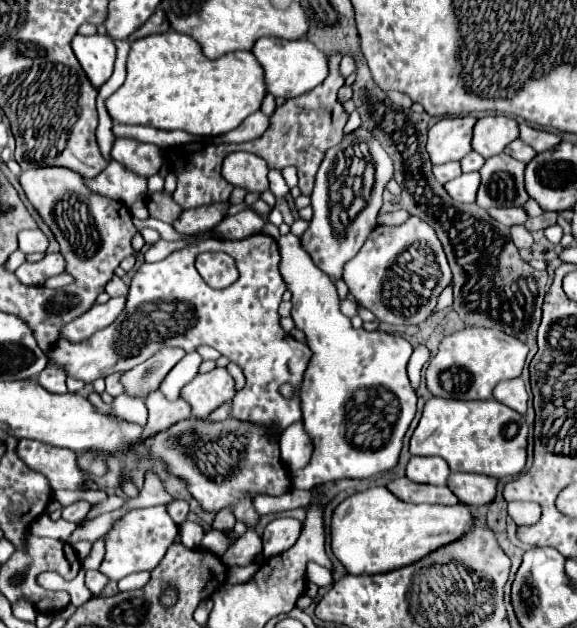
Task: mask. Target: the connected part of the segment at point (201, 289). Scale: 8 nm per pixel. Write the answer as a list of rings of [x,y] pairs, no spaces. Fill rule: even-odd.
[[[257,233],[257,235],[251,235],[241,241],[209,239],[209,241],[201,241],[201,243],[191,243],[189,247],[171,253],[167,259],[163,259],[159,263],[143,263],[129,285],[127,303],[125,303],[125,309],[121,311],[121,315],[117,317],[117,321],[111,323],[109,327],[97,331],[93,337],[79,341],[79,343],[69,343],[69,341],[61,339],[61,343],[55,345],[47,353],[47,359],[51,363],[55,363],[57,367],[65,369],[67,377],[73,377],[73,379],[79,379],[85,383],[93,383],[99,377],[105,379],[117,371],[123,373],[123,371],[133,369],[135,365],[147,361],[151,355],[155,355],[163,347],[181,347],[185,351],[195,351],[197,345],[211,345],[221,355],[225,355],[229,361],[237,363],[243,369],[245,379],[247,379],[245,387],[231,401],[233,407],[231,407],[229,417],[233,417],[237,421],[255,423],[265,431],[265,435],[269,435],[271,439],[279,439],[281,431],[285,431],[285,427],[301,421],[299,401],[285,399],[279,393],[279,385],[291,383],[297,387],[301,383],[303,371],[305,371],[309,357],[311,357],[309,347],[301,341],[295,341],[279,325],[277,307],[281,303],[281,295],[287,289],[285,281],[281,279],[281,273],[279,273],[279,261],[281,261],[281,257],[279,257],[277,241],[271,239],[269,235]],[[203,252],[223,252],[231,255],[235,259],[237,269],[239,269],[239,279],[233,285],[229,285],[227,289],[211,289],[203,281],[199,271],[195,269],[195,259],[199,253]]]

